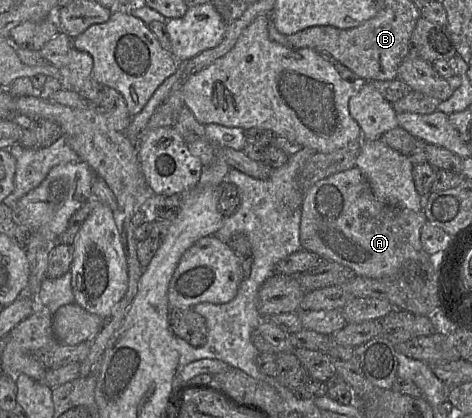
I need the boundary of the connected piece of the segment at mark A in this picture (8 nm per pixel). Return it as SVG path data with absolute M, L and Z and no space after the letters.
M356 166L320 180L303 194L300 242L303 250L318 254L352 269L357 276L383 278L396 274L414 260L427 259L420 239L422 226L427 221L424 210L413 211L378 200L372 188Z

